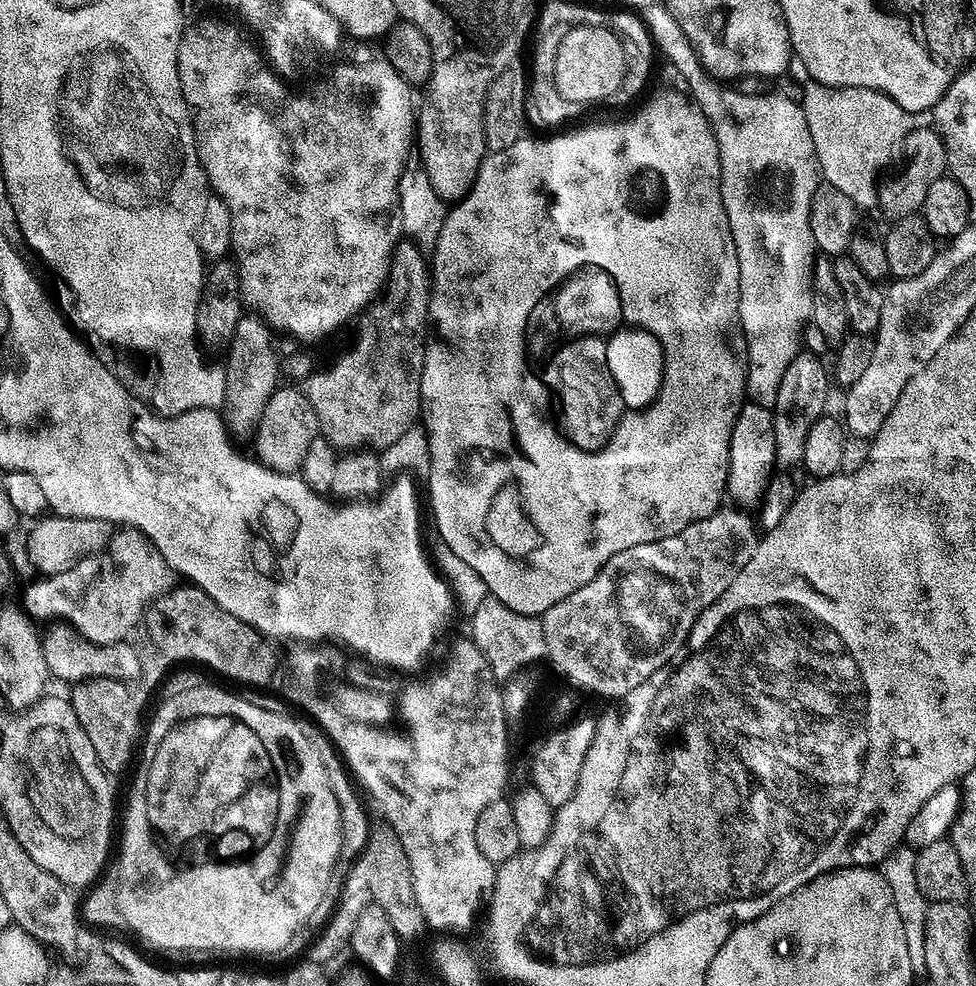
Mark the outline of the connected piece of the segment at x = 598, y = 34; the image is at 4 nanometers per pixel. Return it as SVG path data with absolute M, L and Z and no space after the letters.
M600 22L583 24L562 38L562 46L558 46L558 58L554 65L554 82L562 98L589 106L599 100L611 101L619 86L626 81L624 71L629 71L629 68L622 44L608 26Z

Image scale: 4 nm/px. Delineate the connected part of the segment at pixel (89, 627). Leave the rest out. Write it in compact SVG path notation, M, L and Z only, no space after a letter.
M123 526L117 527L113 531L112 537L108 546L100 552L90 554L86 558L82 558L76 564L70 566L70 570L62 570L62 574L54 574L53 576L44 576L43 578L36 578L32 585L24 592L24 608L23 611L27 613L33 621L39 620L58 620L54 622L63 622L67 627L73 629L77 635L90 641L94 644L118 644L129 639L128 631L137 623L138 625L143 621L144 613L152 601L157 600L159 596L163 596L172 591L174 587L174 573L172 567L166 562L166 558L162 558L162 554L158 554L158 546L154 546L154 542L150 542L150 538L146 534L142 534L136 528L125 528Z

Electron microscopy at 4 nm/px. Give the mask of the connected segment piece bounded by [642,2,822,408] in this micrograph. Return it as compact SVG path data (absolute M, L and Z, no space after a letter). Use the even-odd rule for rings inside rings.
M654 2L649 8L643 9L642 19L648 28L652 41L658 49L659 55L665 56L678 71L684 75L684 80L688 83L687 91L694 101L701 114L708 120L712 127L712 137L716 140L716 145L720 151L720 193L722 202L726 210L726 218L730 222L730 234L734 234L734 246L738 250L738 274L740 275L740 318L738 321L739 331L742 333L742 340L748 343L748 352L746 348L746 367L748 369L748 386L746 396L753 404L761 404L771 408L776 403L778 386L782 383L782 374L786 374L793 367L796 360L796 351L801 351L802 331L812 315L812 287L810 278L812 277L812 262L814 259L814 245L812 235L810 234L810 202L814 198L814 190L817 184L821 183L820 167L818 158L814 150L814 138L810 138L810 126L806 126L806 114L804 113L801 101L799 99L791 100L788 96L783 96L780 92L768 90L764 94L740 94L734 86L726 85L717 77L710 74L709 69L700 63L700 55L696 52L695 46L686 38L686 30L678 26L678 18L670 14L667 6L660 2Z

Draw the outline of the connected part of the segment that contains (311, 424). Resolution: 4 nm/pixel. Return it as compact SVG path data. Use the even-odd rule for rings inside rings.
M277 387L275 394L266 402L266 410L262 410L262 418L254 429L256 440L255 459L275 472L299 473L302 458L306 458L306 450L314 438L321 435L318 414L308 400L306 393L299 387Z

